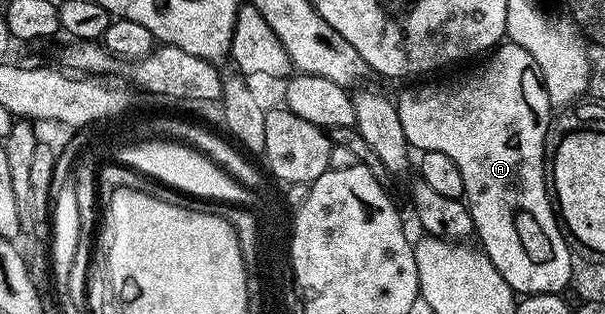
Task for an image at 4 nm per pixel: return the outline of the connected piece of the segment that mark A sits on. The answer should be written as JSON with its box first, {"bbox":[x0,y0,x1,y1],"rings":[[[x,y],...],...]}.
{"bbox":[397,40,573,296],"rings":[[[507,40],[496,46],[487,60],[488,62],[483,66],[483,71],[476,78],[469,79],[464,86],[453,87],[444,98],[443,90],[439,86],[415,86],[412,90],[405,91],[400,98],[397,98],[401,128],[405,128],[408,146],[419,152],[425,150],[445,152],[445,156],[449,156],[457,164],[458,171],[461,172],[461,177],[464,180],[465,205],[475,225],[475,234],[480,242],[478,242],[478,245],[490,262],[495,265],[497,272],[501,272],[501,276],[505,276],[505,280],[510,284],[512,290],[523,296],[529,294],[558,294],[570,287],[573,259],[571,259],[571,250],[567,247],[568,239],[565,237],[564,227],[557,217],[557,210],[553,205],[552,195],[549,193],[549,170],[543,161],[545,132],[549,128],[553,117],[553,107],[549,96],[546,94],[546,88],[543,87],[543,81],[540,78],[538,68],[535,66],[534,58],[525,48],[521,48]]]}

